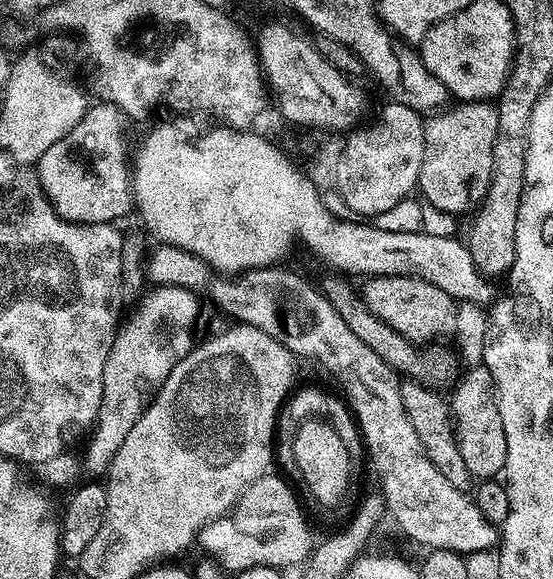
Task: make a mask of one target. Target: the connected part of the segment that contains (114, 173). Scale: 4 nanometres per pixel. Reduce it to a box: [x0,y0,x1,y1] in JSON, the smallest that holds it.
[36,102,132,223]

